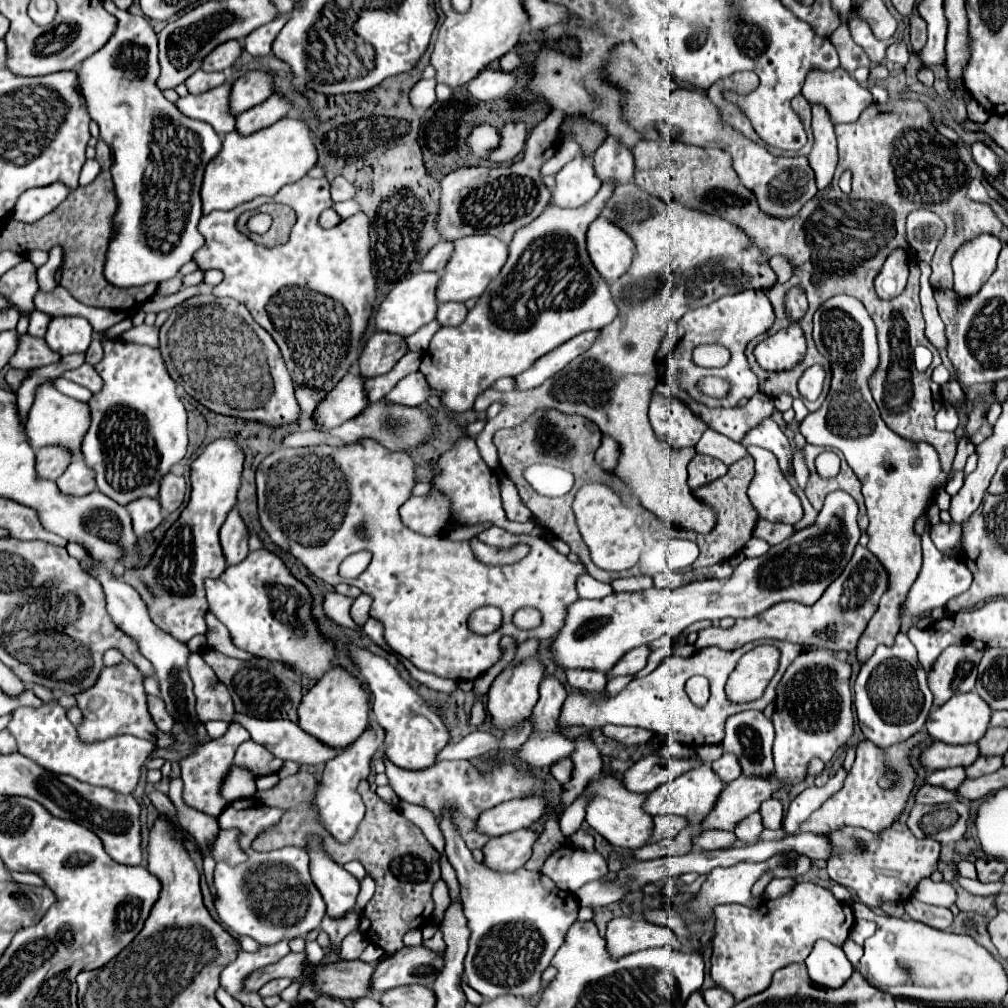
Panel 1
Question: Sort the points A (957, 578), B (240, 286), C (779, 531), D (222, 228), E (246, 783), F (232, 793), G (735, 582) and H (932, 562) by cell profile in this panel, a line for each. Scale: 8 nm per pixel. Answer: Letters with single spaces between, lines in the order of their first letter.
A H
B D
C
E F
G

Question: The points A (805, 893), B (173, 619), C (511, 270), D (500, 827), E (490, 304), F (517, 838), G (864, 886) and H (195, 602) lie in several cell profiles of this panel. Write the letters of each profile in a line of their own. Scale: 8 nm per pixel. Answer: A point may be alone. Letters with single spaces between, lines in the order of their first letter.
A
B H
C E
D
F
G

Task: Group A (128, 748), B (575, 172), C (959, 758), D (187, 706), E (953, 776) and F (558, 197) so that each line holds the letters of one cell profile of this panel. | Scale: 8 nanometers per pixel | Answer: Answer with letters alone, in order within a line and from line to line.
A
B F
C
D
E

